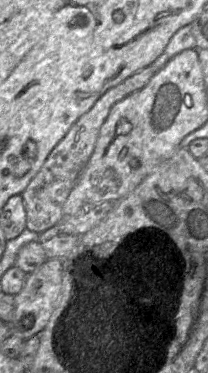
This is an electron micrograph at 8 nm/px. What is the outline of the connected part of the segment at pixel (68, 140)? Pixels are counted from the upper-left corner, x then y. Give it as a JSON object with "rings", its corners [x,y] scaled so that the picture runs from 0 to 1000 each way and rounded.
{"rings":[[[726,177],[654,193],[572,228],[505,247],[332,346],[322,359],[240,408],[188,461],[101,517],[125,566],[130,617],[197,627],[269,606],[298,587],[303,550],[356,501],[380,469],[418,440],[534,290],[625,252],[697,233],[740,204]]]}

